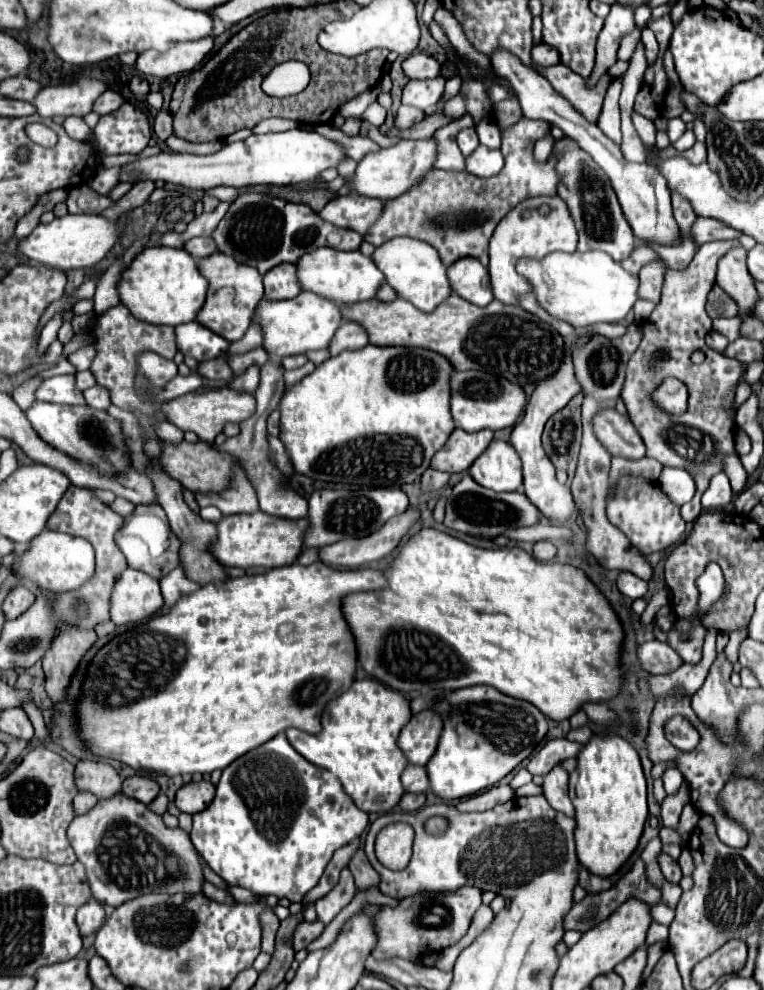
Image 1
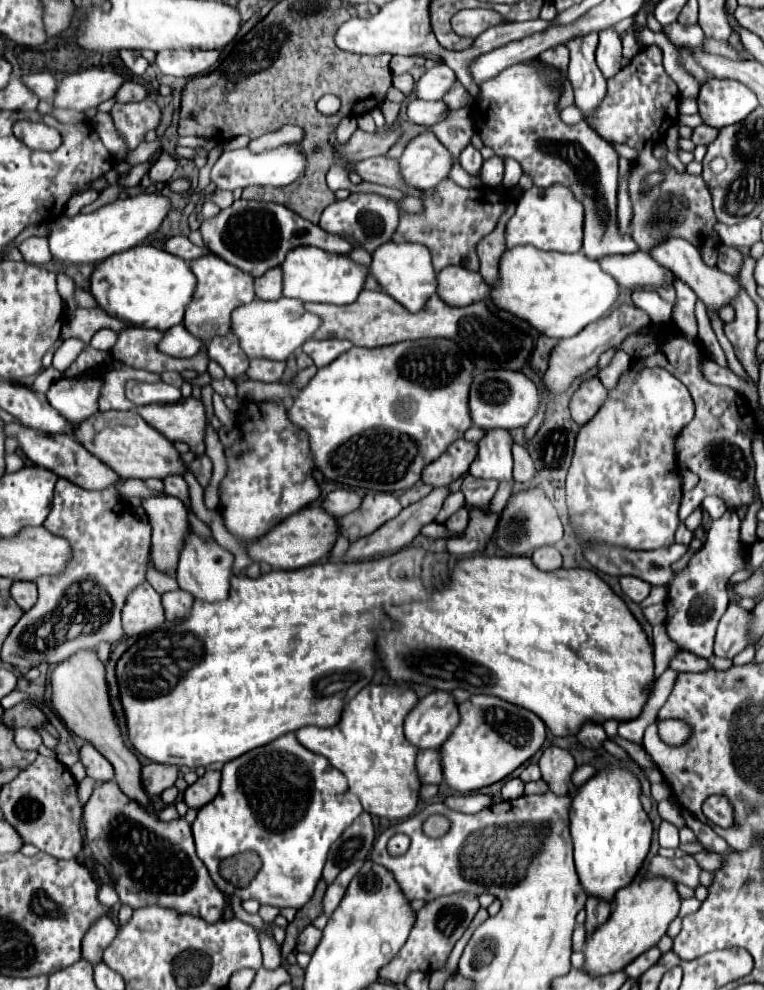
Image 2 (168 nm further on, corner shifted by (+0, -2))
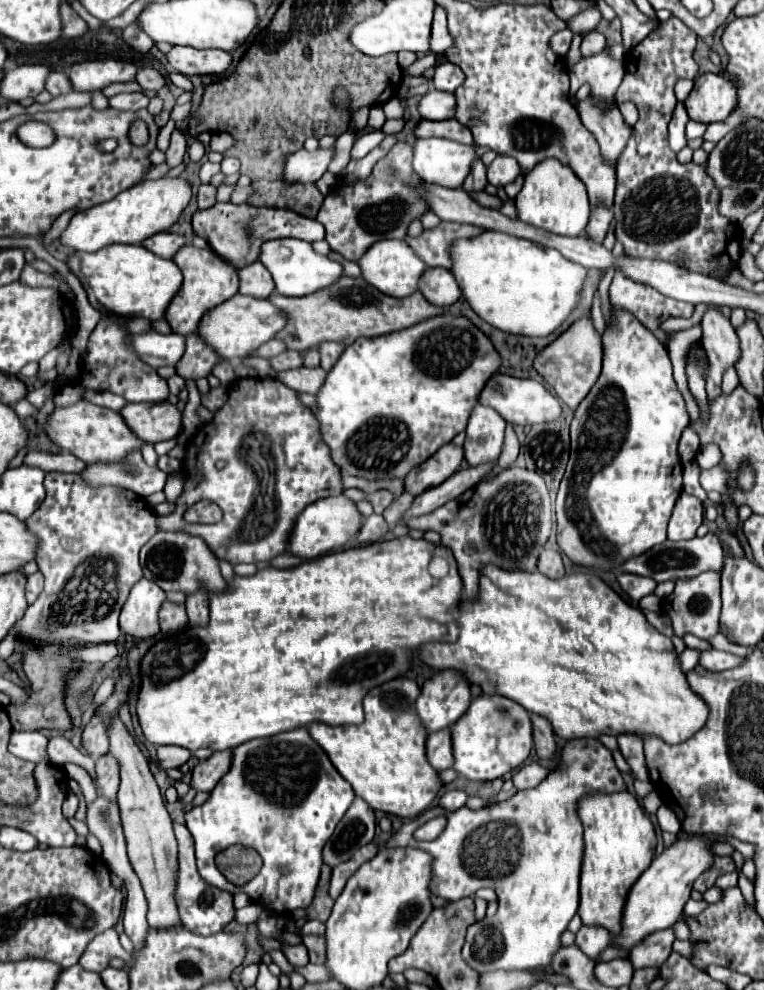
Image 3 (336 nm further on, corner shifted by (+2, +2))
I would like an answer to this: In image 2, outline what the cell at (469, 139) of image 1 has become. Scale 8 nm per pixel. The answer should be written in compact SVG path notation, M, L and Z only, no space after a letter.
M468 145L464 151L462 151L462 155L460 155L460 165L462 165L462 169L464 171L468 171L470 175L480 175L480 169L482 169L482 163L484 163L484 159L482 159L482 155L480 155L480 151L476 151L472 145Z

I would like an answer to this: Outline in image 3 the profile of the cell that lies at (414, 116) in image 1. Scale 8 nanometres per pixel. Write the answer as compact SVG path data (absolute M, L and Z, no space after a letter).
M430 89L420 99L418 113L422 115L422 119L442 121L442 119L452 119L454 117L454 107L456 107L456 99L454 99L452 93Z

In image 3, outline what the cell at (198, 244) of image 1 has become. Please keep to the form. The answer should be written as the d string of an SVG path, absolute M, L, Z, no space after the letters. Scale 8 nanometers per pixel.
M158 233L142 241L142 245L164 259L172 259L174 253L186 245L186 239L184 235L178 235L178 233Z

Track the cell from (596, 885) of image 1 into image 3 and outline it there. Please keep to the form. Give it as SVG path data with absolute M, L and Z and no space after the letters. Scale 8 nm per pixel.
M582 925L580 931L576 933L576 945L590 957L594 959L602 949L610 945L610 933L608 929L600 925Z

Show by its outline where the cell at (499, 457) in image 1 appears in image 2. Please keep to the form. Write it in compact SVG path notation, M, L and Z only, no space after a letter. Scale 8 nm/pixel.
M486 429L478 441L478 455L470 473L478 479L512 479L512 435L508 429Z

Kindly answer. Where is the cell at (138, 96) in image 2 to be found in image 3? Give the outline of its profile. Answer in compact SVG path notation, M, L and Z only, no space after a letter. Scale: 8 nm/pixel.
M142 67L136 73L136 83L142 87L142 91L158 91L166 81L164 81L164 77L156 69Z

